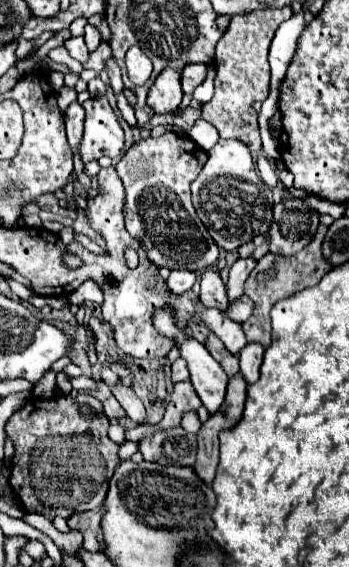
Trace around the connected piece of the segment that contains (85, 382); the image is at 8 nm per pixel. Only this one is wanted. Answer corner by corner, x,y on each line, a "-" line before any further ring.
76,377
76,379
72,379
72,387
74,387
76,391
92,393
92,391
96,391
96,389
98,389
98,383
96,383
96,381
92,381
90,377

